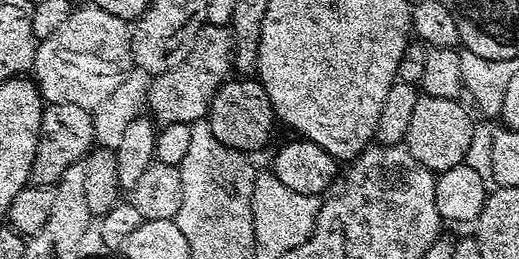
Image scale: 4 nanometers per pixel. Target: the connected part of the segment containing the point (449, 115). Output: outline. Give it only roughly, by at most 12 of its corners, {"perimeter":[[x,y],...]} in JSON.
{"perimeter":[[423,94],[405,139],[436,175],[468,161],[475,126],[462,101]]}

